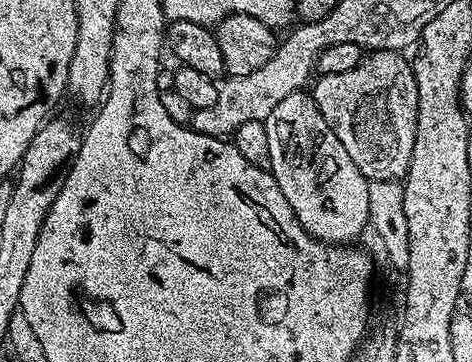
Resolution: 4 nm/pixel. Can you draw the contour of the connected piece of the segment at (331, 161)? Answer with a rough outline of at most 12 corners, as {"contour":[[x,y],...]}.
{"contour":[[310,93],[266,126],[269,169],[313,237],[351,244],[369,182]]}

